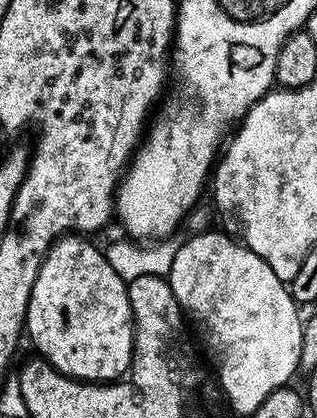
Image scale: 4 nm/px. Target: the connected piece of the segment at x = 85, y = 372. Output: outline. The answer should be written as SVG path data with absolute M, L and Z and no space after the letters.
M64 235L52 245L51 250L47 252L47 258L43 260L37 271L37 279L33 283L33 291L29 295L25 333L28 338L31 336L31 341L35 344L34 352L43 360L49 362L57 372L63 373L67 377L73 377L77 381L110 383L120 380L131 368L131 356L135 354L135 322L131 320L131 304L127 294L127 282L121 279L121 275L117 275L117 271L113 271L113 267L109 267L106 252L102 248L98 249L91 241L94 240L83 235Z

